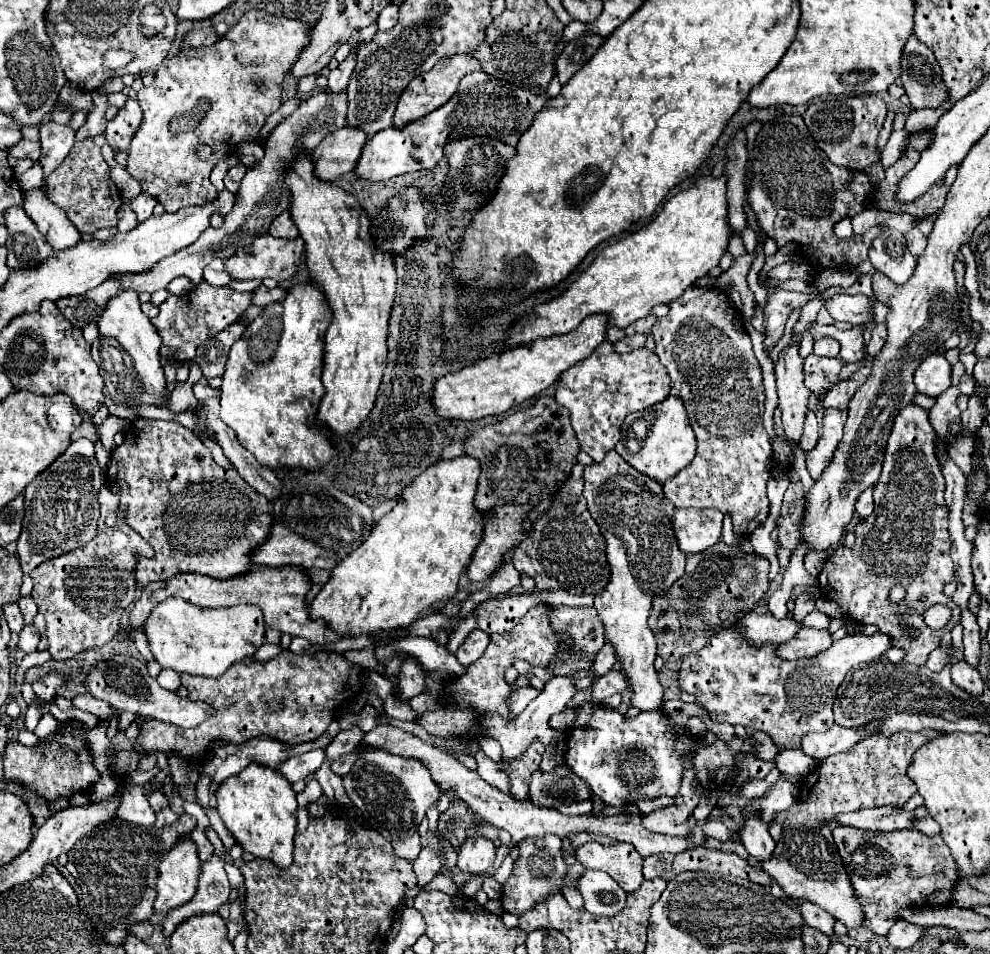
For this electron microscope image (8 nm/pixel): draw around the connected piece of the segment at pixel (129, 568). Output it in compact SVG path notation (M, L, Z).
M98 519L98 531L96 539L74 549L68 553L62 553L60 557L54 557L42 565L38 565L30 577L34 579L32 597L38 603L40 613L46 617L46 637L48 637L48 651L52 659L66 661L78 655L84 649L90 647L102 647L114 639L118 633L118 623L122 613L134 603L138 583L134 579L134 567L136 559L142 553L152 553L150 545L126 523L120 523L120 527L106 527L104 521Z

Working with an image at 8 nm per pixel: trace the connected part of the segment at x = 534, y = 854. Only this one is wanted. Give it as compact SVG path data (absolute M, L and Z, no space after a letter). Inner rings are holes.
M556 835L528 837L518 845L520 857L518 857L516 869L510 875L510 879L506 881L506 885L502 887L502 907L508 913L520 915L520 913L528 911L534 903L542 901L544 897L562 891L562 881L564 881L564 875L568 871L568 865L564 861L560 847L562 847L562 841Z

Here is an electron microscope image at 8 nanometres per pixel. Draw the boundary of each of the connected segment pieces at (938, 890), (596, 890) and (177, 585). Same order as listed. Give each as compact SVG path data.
M834 827L834 843L842 861L846 863L846 873L850 875L850 885L862 903L866 915L864 927L876 935L886 935L888 929L896 923L896 911L904 907L940 907L952 903L952 891L958 881L958 869L946 843L940 837L926 837L920 831L892 831L892 833L870 833L858 831L852 827Z
M584 871L578 889L586 901L586 909L594 915L618 915L626 903L626 891L602 871Z
M254 565L248 575L226 579L226 581L198 575L198 573L178 573L172 579L168 579L164 587L156 587L156 585L144 587L138 603L134 605L134 609L130 613L128 629L144 627L144 623L146 623L150 611L156 607L156 603L162 603L162 599L168 599L170 595L178 595L184 601L198 605L198 607L234 607L240 603L258 605L264 613L266 627L278 629L288 635L306 637L310 643L324 645L328 641L336 641L338 635L324 621L310 619L308 607L304 603L304 597L308 591L310 591L310 579L300 567L258 567L258 565Z

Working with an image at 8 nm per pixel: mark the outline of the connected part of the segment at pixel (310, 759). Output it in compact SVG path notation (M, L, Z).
M316 749L316 751L304 753L304 755L286 759L280 765L280 773L284 779L288 779L288 783L296 783L296 781L308 777L310 773L314 773L322 761L324 761L324 753L322 753L322 749Z

